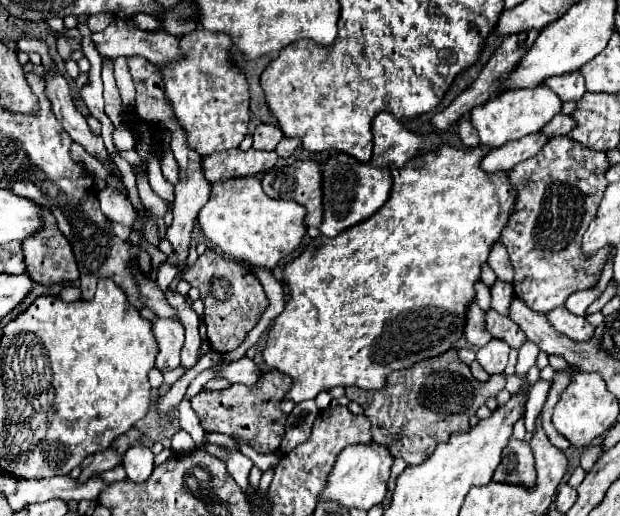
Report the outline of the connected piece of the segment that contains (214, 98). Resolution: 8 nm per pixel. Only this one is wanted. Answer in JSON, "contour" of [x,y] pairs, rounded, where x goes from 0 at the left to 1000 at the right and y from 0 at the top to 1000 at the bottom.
{"contour":[[[319,54],[290,78],[294,116],[277,128],[258,128],[281,225],[300,252],[303,279],[323,302],[384,287],[400,256],[400,159],[368,116],[368,97],[374,93],[371,85],[371,70]]]}

